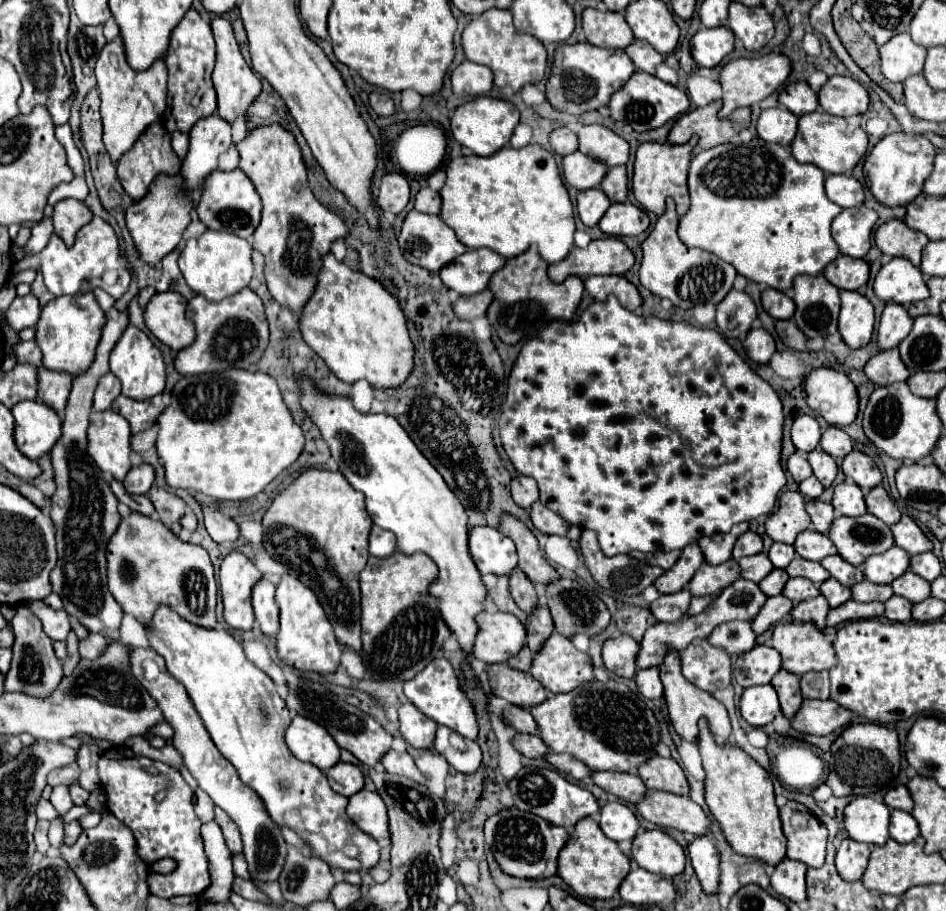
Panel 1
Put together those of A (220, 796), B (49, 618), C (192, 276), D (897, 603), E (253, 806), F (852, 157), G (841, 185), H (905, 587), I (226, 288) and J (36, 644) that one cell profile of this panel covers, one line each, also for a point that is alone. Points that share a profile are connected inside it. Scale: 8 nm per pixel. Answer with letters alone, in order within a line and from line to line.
A E
B
C I
D
F
G
H
J

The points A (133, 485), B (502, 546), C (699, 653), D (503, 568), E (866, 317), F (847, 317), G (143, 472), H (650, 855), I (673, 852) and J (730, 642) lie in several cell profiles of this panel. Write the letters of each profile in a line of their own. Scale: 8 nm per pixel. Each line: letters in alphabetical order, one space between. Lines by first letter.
A G
B D
C
E F
H I
J

